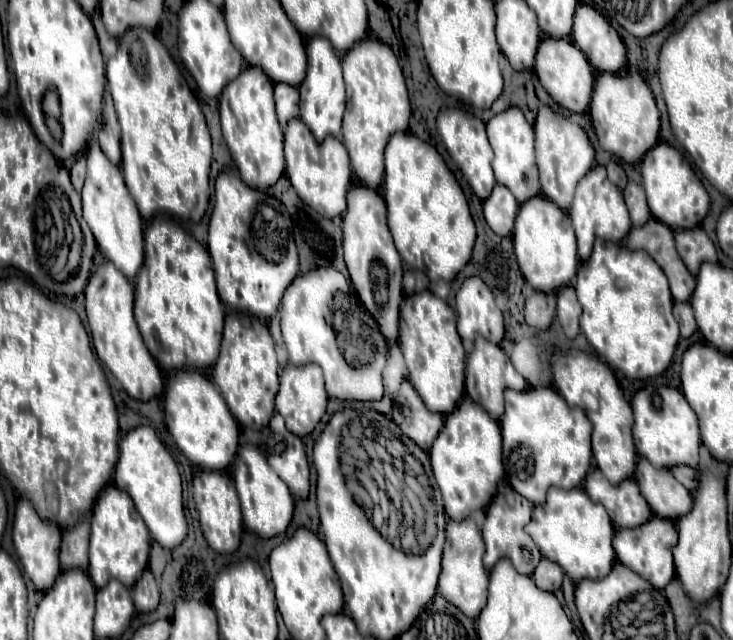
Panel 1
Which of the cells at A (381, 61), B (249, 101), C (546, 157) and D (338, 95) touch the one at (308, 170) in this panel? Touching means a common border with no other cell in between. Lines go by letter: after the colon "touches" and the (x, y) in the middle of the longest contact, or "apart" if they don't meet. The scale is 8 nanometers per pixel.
A: touches (349, 157)
B: touches (283, 151)
C: apart
D: touches (313, 134)

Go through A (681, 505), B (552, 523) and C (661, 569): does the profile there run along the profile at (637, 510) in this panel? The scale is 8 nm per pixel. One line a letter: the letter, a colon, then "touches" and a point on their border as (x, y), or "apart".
A: touches (642, 495)
B: touches (601, 505)
C: touches (634, 527)

